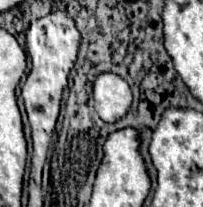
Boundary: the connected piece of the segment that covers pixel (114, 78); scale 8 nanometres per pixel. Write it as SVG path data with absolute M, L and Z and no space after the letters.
M105 73L95 79L95 111L105 123L115 123L123 119L131 107L131 89L115 73Z

